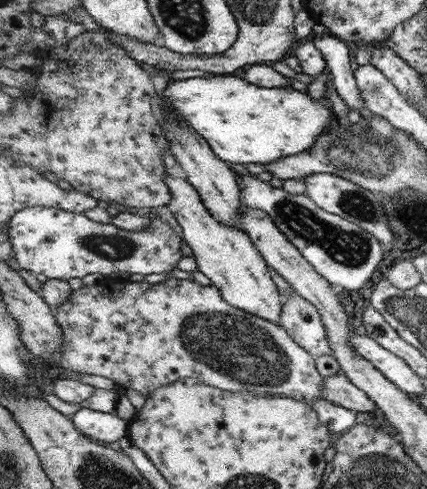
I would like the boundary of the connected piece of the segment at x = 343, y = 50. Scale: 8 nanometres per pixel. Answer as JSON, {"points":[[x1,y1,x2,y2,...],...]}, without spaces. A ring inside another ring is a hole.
{"points":[[331,36,315,39,313,43,327,64,327,73,333,79,337,94,350,108,364,108,365,102,359,94,354,71,351,69,350,59,353,56,347,43]]}

